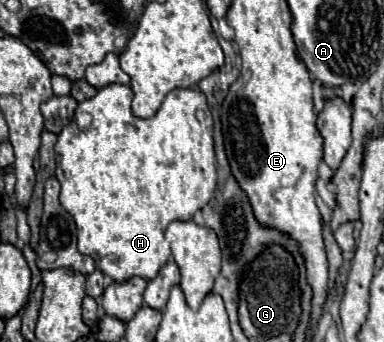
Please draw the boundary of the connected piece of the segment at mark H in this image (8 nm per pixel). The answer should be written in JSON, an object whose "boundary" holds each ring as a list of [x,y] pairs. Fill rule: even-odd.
{"boundary":[[[108,84],[104,88],[100,88],[96,92],[94,98],[80,102],[74,113],[76,116],[77,126],[68,124],[60,134],[58,134],[58,142],[54,146],[54,154],[56,154],[56,178],[62,186],[60,192],[60,202],[62,206],[72,214],[76,228],[78,228],[78,250],[86,256],[92,256],[96,266],[108,274],[114,282],[124,282],[132,276],[142,276],[146,280],[156,278],[158,270],[168,262],[170,258],[170,244],[164,238],[166,226],[172,220],[190,220],[194,216],[196,210],[204,208],[208,204],[208,200],[214,194],[216,188],[216,156],[214,156],[214,138],[212,138],[212,114],[208,108],[207,99],[200,90],[194,88],[176,88],[172,92],[168,92],[168,96],[164,98],[160,110],[152,116],[152,118],[138,118],[132,114],[130,108],[130,100],[132,100],[132,90],[130,86],[122,86],[122,84]]]}

